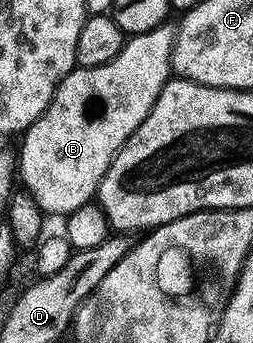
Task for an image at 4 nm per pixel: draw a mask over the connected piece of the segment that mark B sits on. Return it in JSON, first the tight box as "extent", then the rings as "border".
{"extent":[18,24,176,216],"border":[[[165,24],[154,28],[145,34],[131,35],[125,41],[121,50],[110,59],[108,63],[96,67],[77,67],[67,74],[60,82],[55,95],[52,97],[51,103],[44,112],[44,116],[40,117],[38,121],[33,122],[30,129],[26,130],[21,137],[22,146],[20,154],[18,153],[18,178],[24,181],[23,189],[32,195],[32,199],[38,203],[40,209],[44,211],[45,215],[52,216],[52,214],[62,214],[62,216],[69,216],[74,213],[76,209],[82,208],[83,205],[91,203],[97,197],[100,182],[104,178],[106,171],[109,170],[110,164],[116,159],[116,153],[120,151],[124,141],[131,134],[136,131],[138,124],[142,124],[142,120],[150,112],[150,108],[156,103],[156,98],[162,92],[165,82],[170,77],[170,67],[172,65],[172,45],[176,39],[175,29],[171,25]]]}

